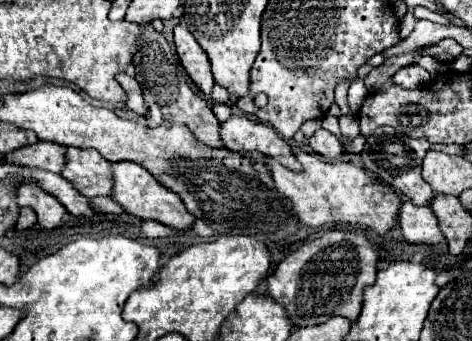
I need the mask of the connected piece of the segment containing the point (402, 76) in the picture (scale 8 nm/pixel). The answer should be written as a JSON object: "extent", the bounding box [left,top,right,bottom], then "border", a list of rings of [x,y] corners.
{"extent":[394,64,430,88],"border":[[[412,64],[412,66],[404,66],[400,68],[396,74],[394,74],[394,82],[398,86],[404,86],[404,88],[416,88],[416,86],[422,86],[422,84],[428,84],[430,82],[430,72],[424,70],[422,66],[418,64]]]}

